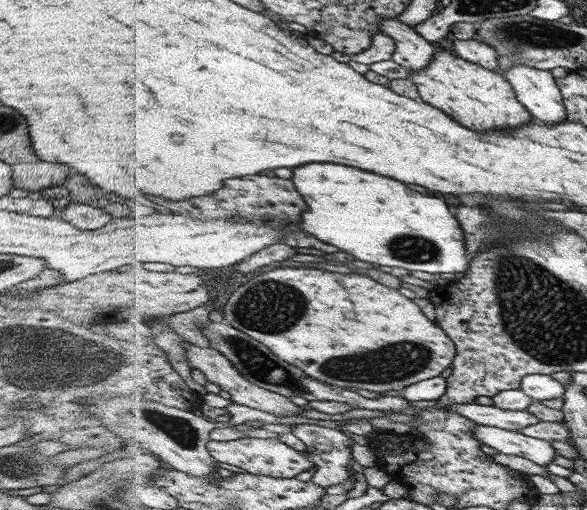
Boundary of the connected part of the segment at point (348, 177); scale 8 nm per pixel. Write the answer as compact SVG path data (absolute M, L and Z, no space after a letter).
M311 163L295 169L295 183L305 195L313 211L307 211L305 219L297 226L305 227L307 233L353 253L361 261L379 263L387 267L403 267L409 272L421 271L430 274L467 273L470 259L467 253L466 231L455 221L447 203L437 197L425 197L411 191L405 183L381 177L371 171L337 163Z

